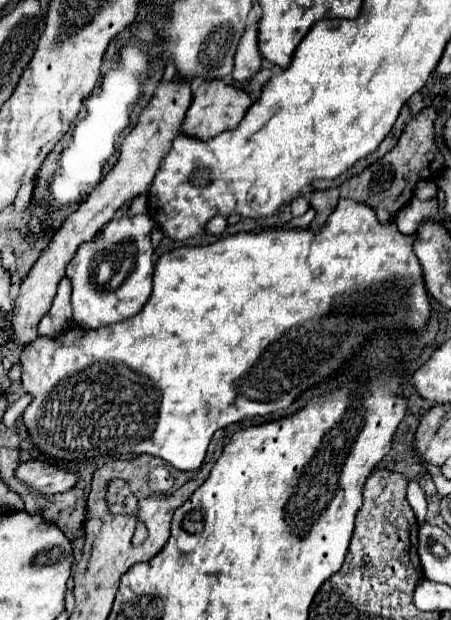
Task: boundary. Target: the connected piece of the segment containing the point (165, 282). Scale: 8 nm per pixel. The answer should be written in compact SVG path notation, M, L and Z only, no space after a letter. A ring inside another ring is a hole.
M340 200L338 206L336 206L336 210L334 210L334 212L330 214L330 218L326 220L326 224L324 224L320 230L316 230L316 232L312 232L312 230L262 230L262 232L242 232L242 234L234 234L234 236L220 238L218 242L208 244L208 246L182 246L182 248L176 248L176 250L166 252L164 256L158 258L156 268L154 268L154 290L152 290L148 302L144 304L144 308L142 308L136 316L132 316L130 320L112 324L112 326L106 326L106 328L96 328L96 330L92 330L92 328L82 328L82 326L76 324L76 326L72 326L72 328L66 328L66 330L64 330L60 336L56 336L56 338L38 336L38 338L34 340L34 344L30 344L30 346L22 352L22 368L24 368L24 370L22 370L22 388L24 388L26 394L32 396L32 402L30 402L28 408L22 412L22 422L24 422L24 426L26 426L28 434L30 434L30 440L34 442L34 446L40 448L40 452L42 452L44 456L56 458L56 460L66 460L66 462L76 460L76 458L84 458L84 454L86 454L86 458L116 456L116 454L136 454L136 456L138 456L138 454L152 454L152 456L158 456L158 458L166 460L168 464L172 464L172 466L178 468L178 470L198 470L200 464L202 464L202 460L204 460L206 448L208 448L208 444L210 444L210 440L212 440L212 436L214 436L214 432L216 432L218 428L226 428L228 424L240 422L240 420L244 420L246 416L266 416L266 414L270 414L270 412L288 408L288 406L296 400L296 396L300 396L306 388L310 388L312 384L324 380L326 376L330 376L332 372L336 372L336 370L342 366L342 362L350 360L350 358L354 356L354 352L356 352L356 346L360 346L360 344L364 342L364 336L366 336L366 334L370 334L370 332L380 332L382 328L402 328L402 330L422 330L422 328L424 328L424 324L426 324L426 320L428 320L432 308L430 308L428 294L426 294L426 288L424 288L424 280L422 280L422 270L420 270L418 258L416 258L414 252L412 252L412 244L414 244L414 234L412 234L412 236L404 236L404 234L396 228L394 222L390 222L390 224L380 224L378 218L376 218L376 212L374 212L370 206L358 204L358 202L354 202L354 200ZM108 410L110 410L110 424L108 424L108 422L104 424L104 422L102 422L102 414L106 414Z

